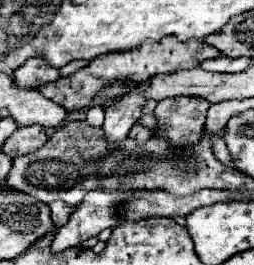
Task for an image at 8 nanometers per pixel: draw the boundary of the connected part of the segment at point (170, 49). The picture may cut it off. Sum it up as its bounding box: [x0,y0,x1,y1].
[40,35,220,111]

